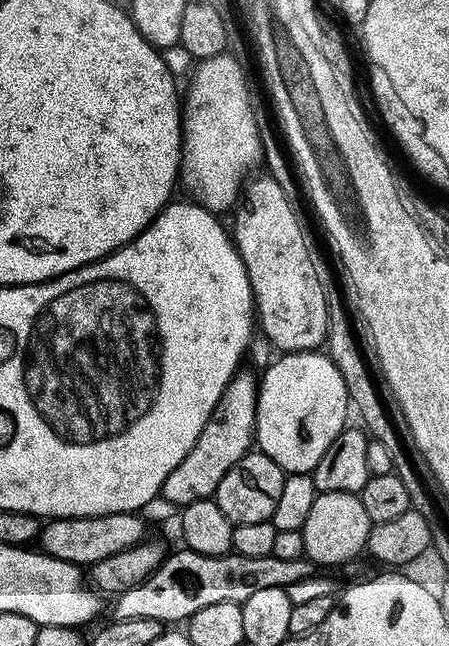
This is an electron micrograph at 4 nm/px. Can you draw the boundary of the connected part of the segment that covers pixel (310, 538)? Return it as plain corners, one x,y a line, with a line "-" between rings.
337,492
317,495
314,510
310,510
308,521
302,529
304,548
308,551
307,559
320,568
344,564
347,560
354,559
360,551
363,553
367,549
373,527
359,495

